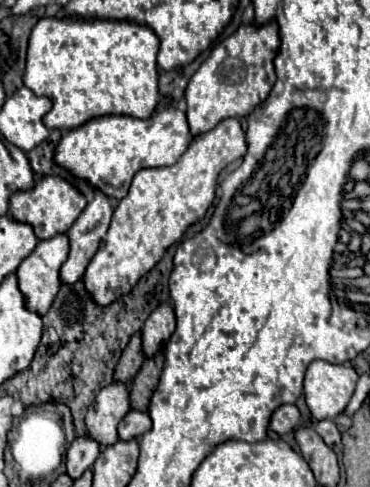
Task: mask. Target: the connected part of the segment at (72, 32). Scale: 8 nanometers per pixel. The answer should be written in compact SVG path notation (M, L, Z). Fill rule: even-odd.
M43 17L31 31L23 81L33 93L51 99L53 107L43 117L43 125L47 129L71 131L85 125L91 119L105 115L149 119L155 113L161 99L157 89L157 53L159 39L145 25L135 25L129 21L83 21L71 17L61 21L53 17Z

